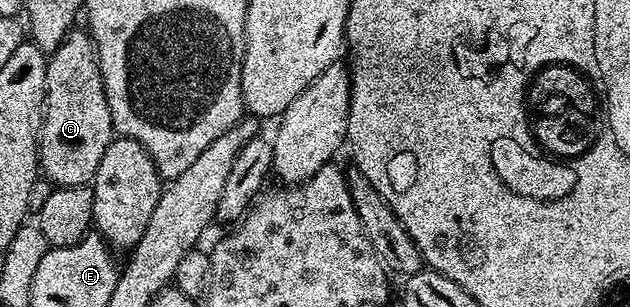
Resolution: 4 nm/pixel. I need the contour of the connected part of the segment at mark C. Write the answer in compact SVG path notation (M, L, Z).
M73 29L69 31L63 45L51 52L47 60L42 118L38 123L38 167L43 178L56 187L83 187L91 184L98 169L98 161L102 161L102 153L106 153L114 138L112 114L96 60L96 47L87 30Z

